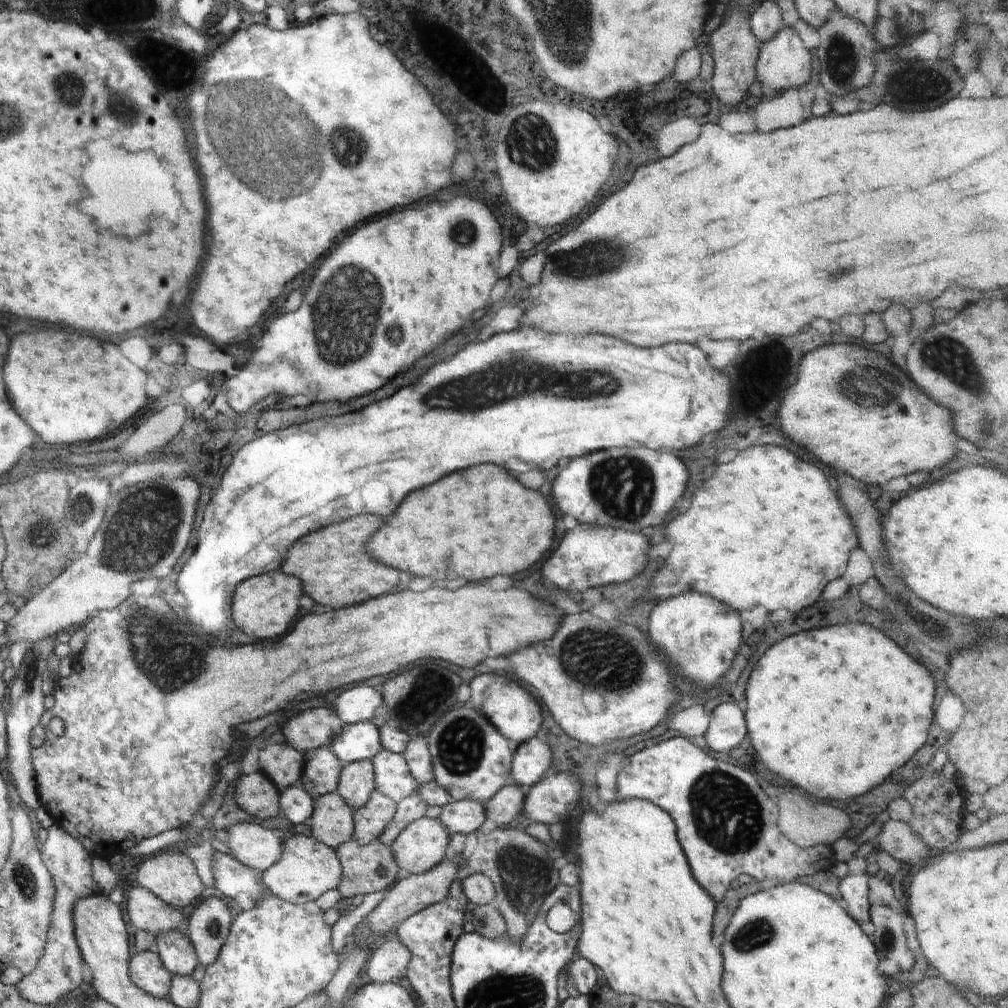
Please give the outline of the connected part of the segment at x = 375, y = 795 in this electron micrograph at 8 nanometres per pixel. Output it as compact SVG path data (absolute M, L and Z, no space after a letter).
M374 789L366 806L353 810L354 840L360 845L378 841L397 810L397 802Z

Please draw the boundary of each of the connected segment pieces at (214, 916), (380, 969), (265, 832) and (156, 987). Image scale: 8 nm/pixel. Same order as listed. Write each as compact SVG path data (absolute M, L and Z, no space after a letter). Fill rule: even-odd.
M221 895L198 902L186 920L186 934L194 946L199 964L208 966L218 958L232 922L228 904Z
M389 935L378 948L370 951L366 974L372 983L397 982L404 976L410 958L410 951L398 940L398 937Z
M238 822L226 830L230 854L259 874L280 858L280 834L259 824Z
M155 950L136 953L130 962L130 974L133 982L150 996L167 997L173 976Z

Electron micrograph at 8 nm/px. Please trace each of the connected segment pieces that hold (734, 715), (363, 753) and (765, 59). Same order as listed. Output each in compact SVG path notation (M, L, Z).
M718 704L704 733L708 746L714 752L726 752L736 748L746 738L745 713L736 704Z
M371 721L345 724L330 748L344 764L371 760L382 749L379 728Z
M785 26L768 42L763 42L758 51L756 61L757 80L768 84L776 92L798 89L806 85L812 77L812 58L808 48L805 48L802 39L794 28Z

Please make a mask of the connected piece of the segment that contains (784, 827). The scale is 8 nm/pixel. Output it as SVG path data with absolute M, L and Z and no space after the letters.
M791 791L776 797L778 804L778 826L782 834L802 848L812 848L818 845L834 845L850 830L852 823L848 814L839 807L810 800L807 796Z

